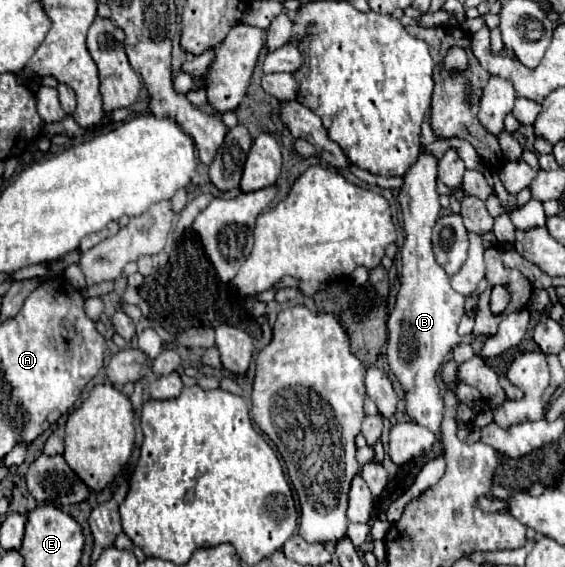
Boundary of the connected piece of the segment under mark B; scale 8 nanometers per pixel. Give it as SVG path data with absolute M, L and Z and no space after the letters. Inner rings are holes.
M429 122L421 130L421 152L417 160L409 166L403 176L403 186L399 190L399 204L403 212L405 226L405 244L401 248L403 272L401 288L397 294L397 304L389 316L389 342L387 342L387 362L401 386L405 388L407 414L421 426L427 426L431 432L441 430L443 420L443 398L437 372L445 362L445 356L451 348L461 342L457 334L457 324L465 314L463 304L465 296L455 292L449 284L449 276L439 264L435 264L435 254L431 250L431 230L441 216L439 192L437 192L437 156L425 148L435 142L435 134Z

